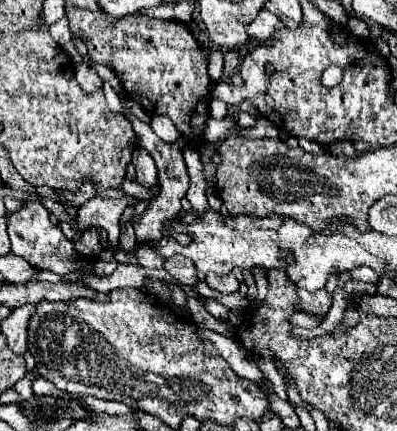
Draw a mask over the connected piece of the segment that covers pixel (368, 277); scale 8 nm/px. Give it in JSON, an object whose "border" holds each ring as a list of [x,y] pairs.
{"border":[[[356,267],[356,269],[352,271],[352,279],[364,281],[364,283],[376,283],[374,269],[370,269],[370,267]]]}

